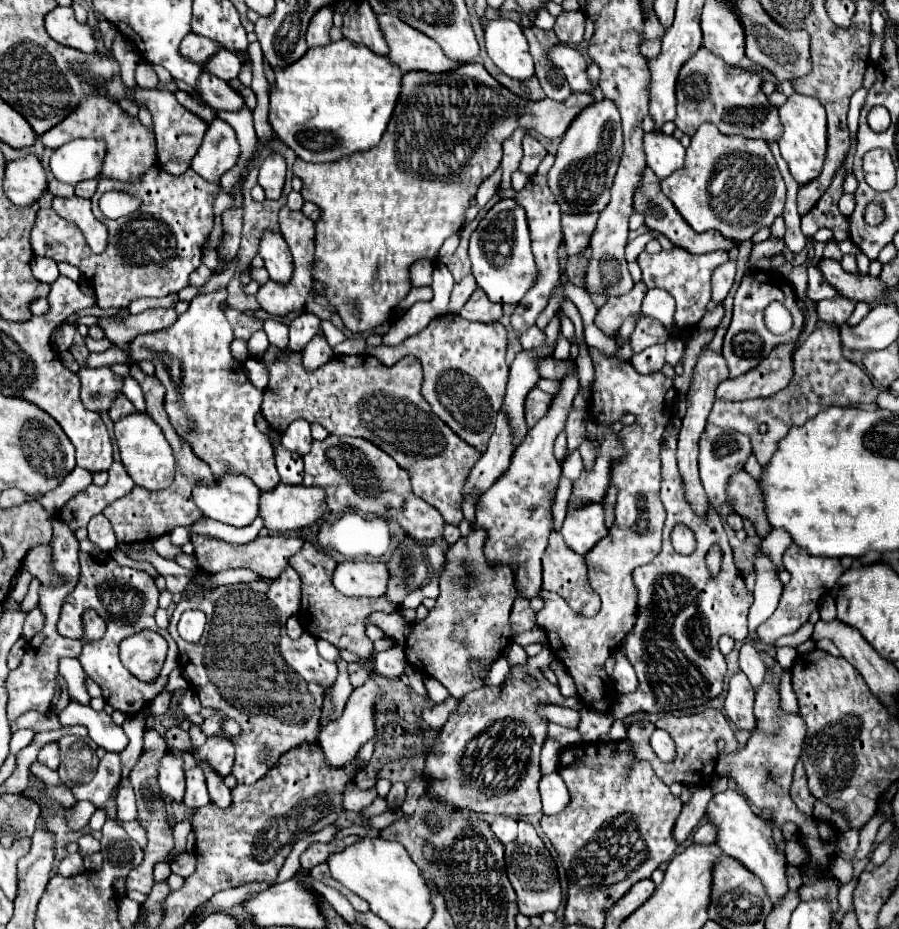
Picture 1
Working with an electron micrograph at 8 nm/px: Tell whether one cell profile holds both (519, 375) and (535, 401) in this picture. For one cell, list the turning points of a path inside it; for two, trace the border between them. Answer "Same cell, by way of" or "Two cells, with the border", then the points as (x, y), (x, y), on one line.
Two cells, with the border (529, 429), (528, 425), (526, 424), (524, 404), (526, 401), (526, 396), (530, 393), (530, 390), (533, 390), (535, 387), (537, 387)

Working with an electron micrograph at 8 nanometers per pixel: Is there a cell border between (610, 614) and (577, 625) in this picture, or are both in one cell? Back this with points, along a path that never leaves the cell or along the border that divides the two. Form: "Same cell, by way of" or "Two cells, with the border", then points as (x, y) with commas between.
Same cell, by way of (583, 624)

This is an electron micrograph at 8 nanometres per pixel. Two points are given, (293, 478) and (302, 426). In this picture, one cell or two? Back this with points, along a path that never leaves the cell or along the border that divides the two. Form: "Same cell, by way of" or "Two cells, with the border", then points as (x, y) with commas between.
Two cells, with the border (281, 433), (280, 444), (286, 450), (289, 450), (290, 452), (295, 452), (296, 454), (299, 454), (303, 457)

